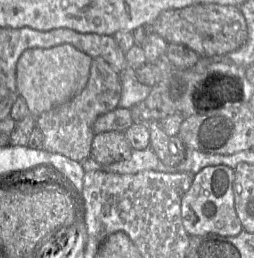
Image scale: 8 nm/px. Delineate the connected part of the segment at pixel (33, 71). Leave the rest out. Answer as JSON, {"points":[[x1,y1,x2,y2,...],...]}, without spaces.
{"points":[[71,44,27,49,17,62,17,94,24,98,30,114,37,118,43,112,68,102,85,88,91,62,92,57]]}

